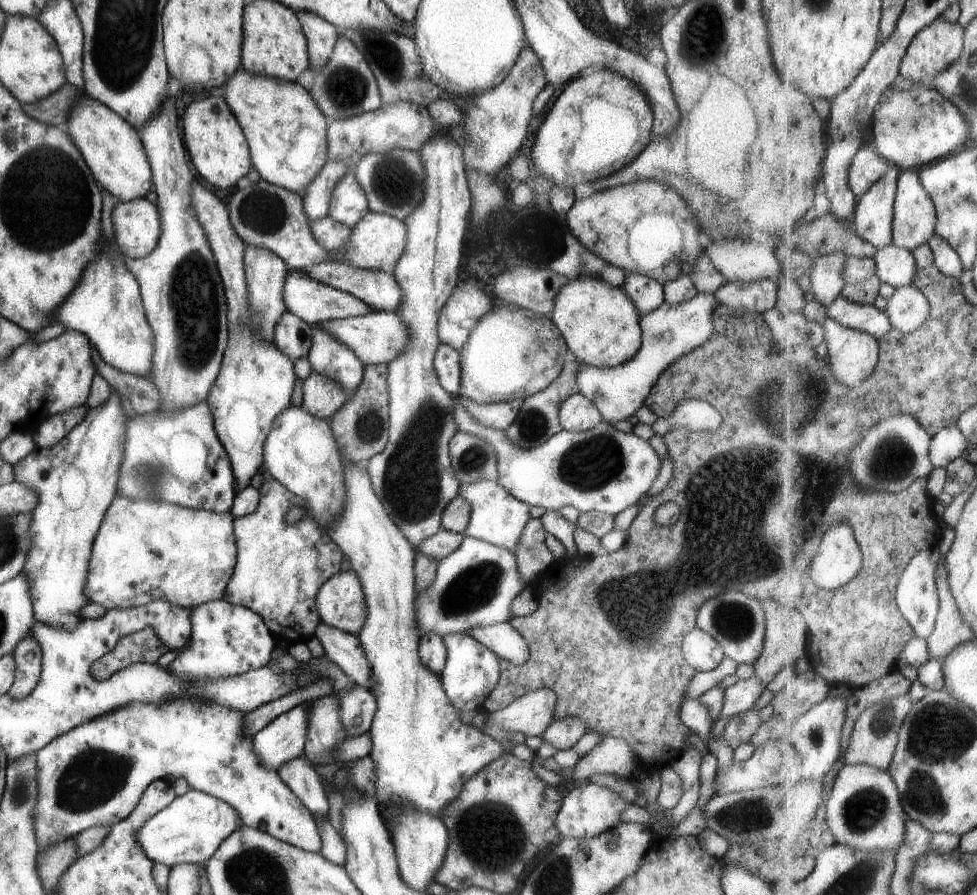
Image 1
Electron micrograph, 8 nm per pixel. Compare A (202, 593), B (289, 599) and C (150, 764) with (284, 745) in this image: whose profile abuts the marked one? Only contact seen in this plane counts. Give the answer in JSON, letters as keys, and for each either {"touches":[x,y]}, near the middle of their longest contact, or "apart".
{"A":"apart","B":"apart","C":{"touches":[259,756]}}

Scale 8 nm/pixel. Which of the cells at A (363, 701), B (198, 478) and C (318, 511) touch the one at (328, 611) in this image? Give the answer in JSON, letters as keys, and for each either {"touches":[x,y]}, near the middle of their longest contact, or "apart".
{"A":"apart","B":"apart","C":"apart"}

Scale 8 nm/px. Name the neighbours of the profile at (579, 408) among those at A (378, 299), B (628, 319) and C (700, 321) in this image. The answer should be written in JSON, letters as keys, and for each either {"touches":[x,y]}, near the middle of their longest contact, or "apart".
{"A":"apart","B":"apart","C":{"touches":[592,403]}}

